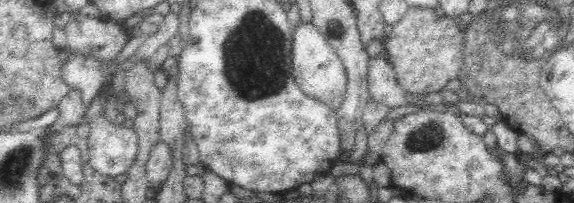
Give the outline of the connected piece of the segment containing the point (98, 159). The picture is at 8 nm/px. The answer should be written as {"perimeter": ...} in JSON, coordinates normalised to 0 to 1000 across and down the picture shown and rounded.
{"perimeter":[[[169,463],[150,537],[146,576],[153,596],[157,660],[153,675],[155,813],[167,842],[190,877],[225,842],[226,813],[239,773],[242,685],[235,631],[221,616],[197,611],[186,571],[179,571],[179,473]]]}

